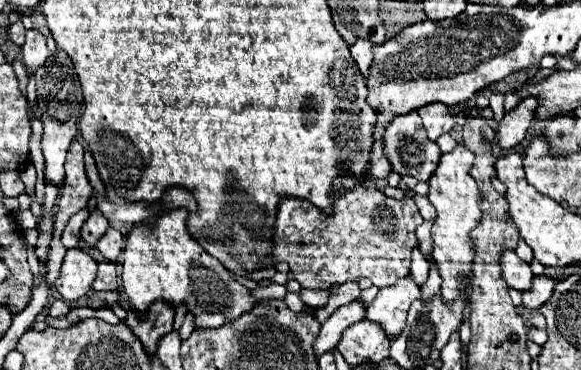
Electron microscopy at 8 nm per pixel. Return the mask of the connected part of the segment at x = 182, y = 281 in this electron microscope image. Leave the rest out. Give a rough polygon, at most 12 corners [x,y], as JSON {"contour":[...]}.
{"contour":[[171,209],[127,237],[123,289],[215,329],[261,301]]}

